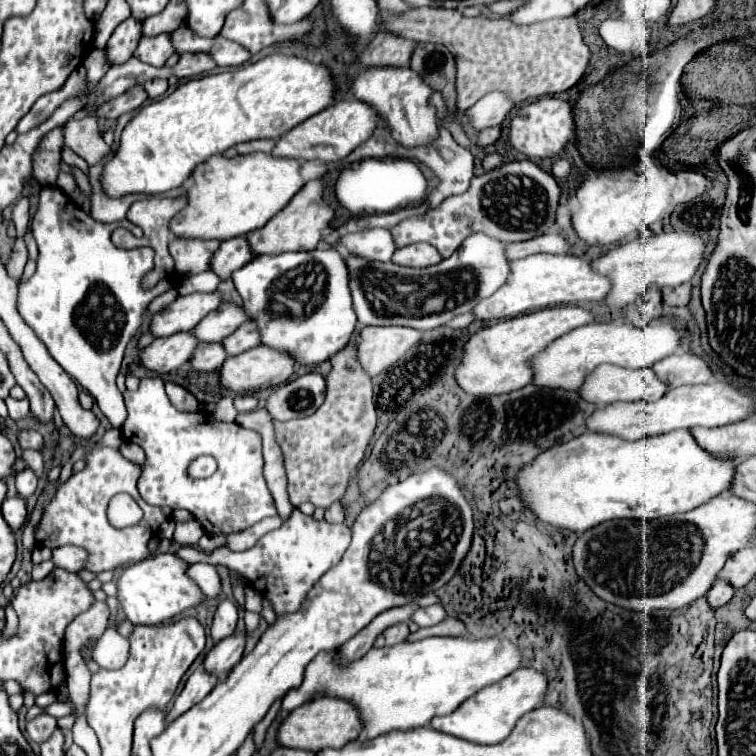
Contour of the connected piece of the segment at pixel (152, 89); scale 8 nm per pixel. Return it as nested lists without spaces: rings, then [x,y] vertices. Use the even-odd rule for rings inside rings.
[[[155,79],[155,81],[147,81],[145,83],[145,91],[149,95],[149,99],[157,99],[167,91],[167,81],[165,79]]]

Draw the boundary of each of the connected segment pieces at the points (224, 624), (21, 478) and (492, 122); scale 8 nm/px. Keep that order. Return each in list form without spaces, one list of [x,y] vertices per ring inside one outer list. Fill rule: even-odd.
[[[223,599],[217,607],[217,613],[215,613],[215,619],[213,619],[213,625],[211,625],[211,637],[215,641],[231,635],[237,627],[237,619],[239,619],[239,613],[237,613],[237,605],[229,599]]]
[[[25,469],[15,477],[15,485],[17,485],[19,495],[33,495],[37,489],[37,477],[31,469]]]
[[[493,91],[493,93],[487,93],[485,97],[481,97],[471,109],[467,109],[467,113],[473,119],[473,127],[477,131],[481,131],[481,129],[491,129],[491,127],[501,127],[503,119],[509,115],[513,105],[515,103],[509,99],[507,93]]]

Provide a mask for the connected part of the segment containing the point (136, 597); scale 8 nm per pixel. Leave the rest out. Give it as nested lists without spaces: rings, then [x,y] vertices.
[[[157,553],[155,557],[147,557],[139,563],[131,563],[125,569],[121,567],[117,573],[117,599],[127,619],[137,625],[159,625],[175,615],[187,611],[189,607],[197,607],[203,601],[201,589],[185,575],[187,563],[181,561],[173,553]]]

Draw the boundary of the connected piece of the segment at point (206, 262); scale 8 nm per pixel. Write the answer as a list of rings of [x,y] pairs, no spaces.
[[[173,237],[169,243],[169,253],[175,259],[175,269],[179,269],[181,275],[197,275],[211,269],[213,253],[219,249],[221,241],[205,241],[205,239],[185,239],[185,237]]]

